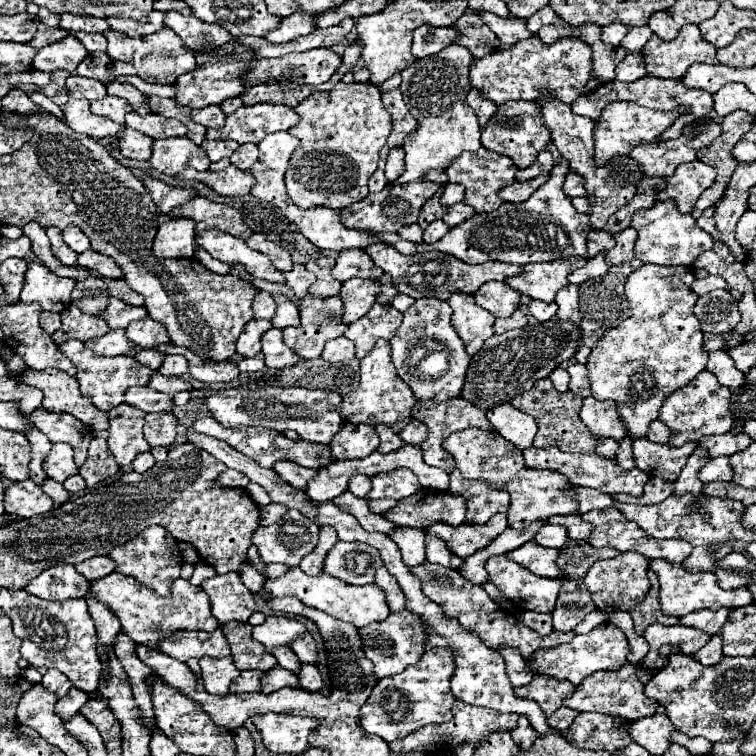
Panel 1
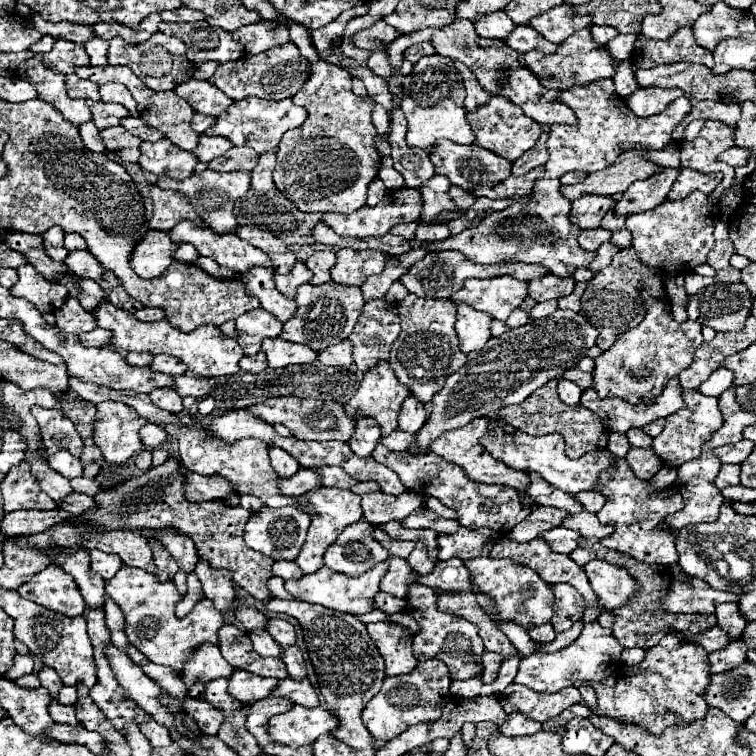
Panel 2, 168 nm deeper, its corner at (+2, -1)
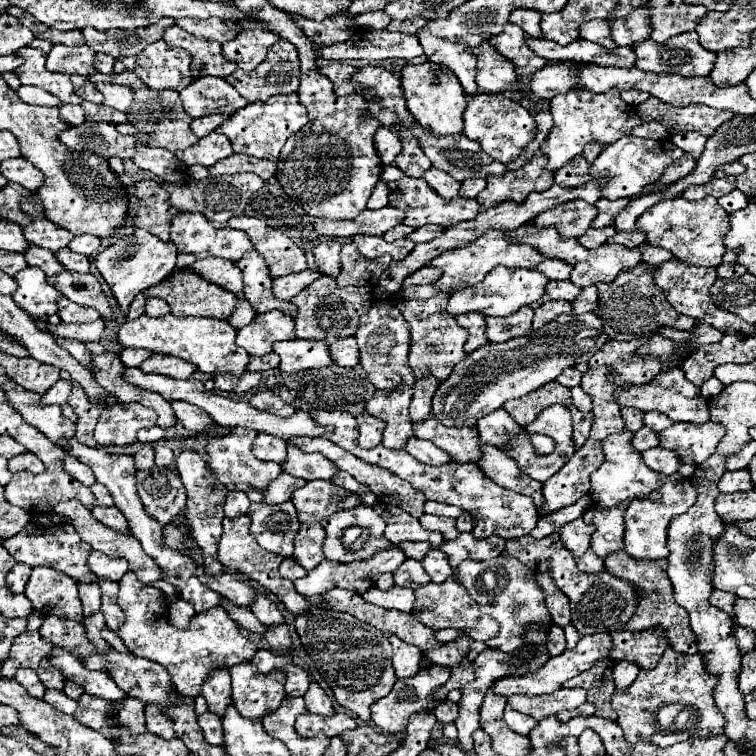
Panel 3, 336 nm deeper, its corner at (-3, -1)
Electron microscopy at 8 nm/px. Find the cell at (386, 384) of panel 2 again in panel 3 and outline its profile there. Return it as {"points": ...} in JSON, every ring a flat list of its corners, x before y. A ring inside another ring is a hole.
{"points":[[400,385,400,389,392,389,392,393,376,391,374,397,366,403,366,413,380,417,386,423,382,445,390,449,402,449,406,439,412,433,412,421,408,417,408,405,412,397,412,387]]}

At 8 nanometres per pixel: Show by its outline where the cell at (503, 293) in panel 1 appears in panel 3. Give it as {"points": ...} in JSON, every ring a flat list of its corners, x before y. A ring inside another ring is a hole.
{"points":[[494,267,484,277,484,281,480,281,480,285,472,285,472,287,466,287,466,289,460,289,460,291,452,293,450,299,448,299,448,313,450,315,462,315,462,313,478,311,478,313,492,315,492,317,494,315,496,317,508,317,508,315,516,313,516,309,540,301,542,295,544,295,546,283,548,283,548,279,538,271]]}

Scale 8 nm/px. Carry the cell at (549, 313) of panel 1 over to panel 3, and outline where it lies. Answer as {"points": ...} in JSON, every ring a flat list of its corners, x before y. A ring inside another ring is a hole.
{"points":[[546,301,542,303,536,313,534,313,534,323,532,323,532,329,540,329,542,325,546,325,548,321,556,319,560,313,570,313,570,303,568,301]]}

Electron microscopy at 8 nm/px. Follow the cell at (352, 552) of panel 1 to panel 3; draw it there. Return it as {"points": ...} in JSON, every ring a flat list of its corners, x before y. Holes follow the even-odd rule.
{"points":[[360,505,360,507,350,509,350,511,340,511,328,519,324,519,322,525,326,529,324,555,330,561,340,561,340,563,362,561,362,559,372,557,374,553,380,553,380,549,392,547,392,543,388,543,384,537,384,527,386,527,384,519,368,505]]}

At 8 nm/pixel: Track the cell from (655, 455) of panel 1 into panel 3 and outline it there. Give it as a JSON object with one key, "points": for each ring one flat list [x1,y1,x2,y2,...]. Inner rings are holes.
{"points":[[624,407,622,411,622,417,624,417,624,423,626,423,626,429,628,431,636,431,636,429,642,429,644,427,644,413,642,411,638,411,638,409,628,409,628,407]]}

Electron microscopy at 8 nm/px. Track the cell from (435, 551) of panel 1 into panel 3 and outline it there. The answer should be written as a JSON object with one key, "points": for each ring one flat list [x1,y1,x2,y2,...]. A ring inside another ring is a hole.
{"points":[[382,501,374,507,374,511,386,521,386,531,384,537,390,543,402,543,402,541,426,541,430,547,440,547,444,543,442,533,436,531,426,531,412,515,402,511,400,507,394,505,384,505]]}

